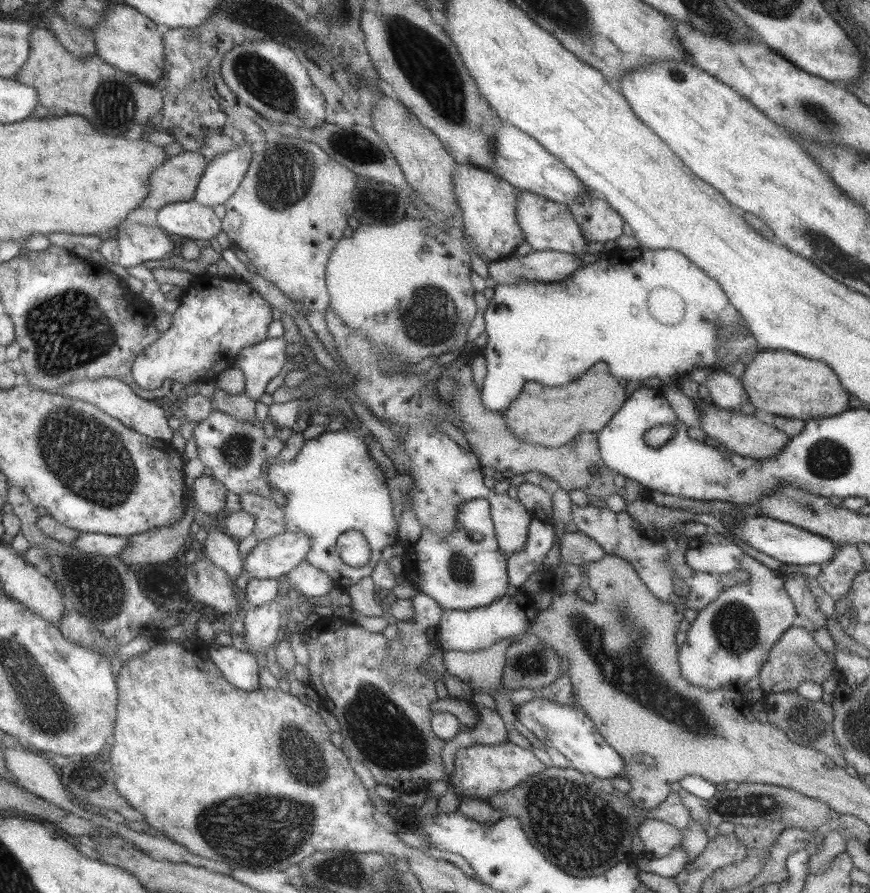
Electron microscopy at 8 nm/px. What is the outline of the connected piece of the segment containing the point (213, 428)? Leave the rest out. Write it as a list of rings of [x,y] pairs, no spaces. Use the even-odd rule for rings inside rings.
[[[212,410],[204,420],[193,425],[192,437],[197,447],[196,458],[211,469],[211,477],[224,484],[229,492],[237,495],[249,492],[251,495],[272,498],[275,495],[267,485],[266,476],[261,473],[261,466],[265,461],[277,460],[292,432],[293,429],[277,427],[275,436],[265,436],[262,423],[258,420],[240,422],[229,414]]]

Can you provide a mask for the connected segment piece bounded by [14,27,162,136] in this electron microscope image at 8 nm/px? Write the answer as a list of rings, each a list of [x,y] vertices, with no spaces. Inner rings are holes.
[[[34,27],[29,34],[30,52],[27,61],[14,75],[15,81],[29,85],[37,91],[37,102],[47,110],[46,116],[77,115],[83,116],[103,134],[123,134],[131,124],[149,123],[149,119],[162,107],[162,96],[155,84],[144,83],[139,79],[106,64],[99,56],[89,56],[85,60],[73,57],[61,43],[46,29]]]

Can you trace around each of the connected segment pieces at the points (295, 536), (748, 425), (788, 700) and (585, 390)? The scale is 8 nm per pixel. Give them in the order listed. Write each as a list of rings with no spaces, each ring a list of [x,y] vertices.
[[[281,533],[257,541],[247,553],[244,568],[250,578],[277,579],[293,570],[309,551],[309,539],[304,533]]]
[[[685,381],[679,387],[680,392],[687,396],[695,404],[696,410],[700,412],[699,428],[705,432],[710,439],[716,440],[719,444],[725,445],[731,454],[739,454],[743,457],[764,460],[782,452],[782,449],[789,442],[790,437],[780,432],[769,424],[762,424],[754,416],[739,415],[733,411],[727,411],[717,407],[713,402],[702,400],[698,402],[697,392],[698,385],[693,381]]]
[[[796,692],[766,693],[763,695],[762,703],[765,713],[767,713],[768,723],[785,732],[792,743],[822,752],[838,767],[845,768],[847,765],[845,758],[841,754],[841,748],[839,748],[832,731],[831,704],[823,703],[821,700],[807,700]]]
[[[603,362],[593,364],[579,378],[559,387],[547,387],[535,381],[526,383],[517,403],[512,403],[506,412],[502,412],[504,422],[515,438],[527,441],[527,443],[539,444],[547,448],[559,447],[569,442],[571,438],[581,432],[599,433],[605,424],[619,411],[627,396],[625,396],[625,379],[616,379],[609,374],[609,368]]]

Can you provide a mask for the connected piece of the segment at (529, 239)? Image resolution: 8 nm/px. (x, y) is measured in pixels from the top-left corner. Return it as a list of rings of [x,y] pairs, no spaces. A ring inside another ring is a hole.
[[[517,191],[517,205],[515,205],[515,218],[525,236],[524,241],[533,251],[559,251],[567,254],[584,256],[585,240],[579,225],[565,204],[559,204],[543,196],[529,191]]]

